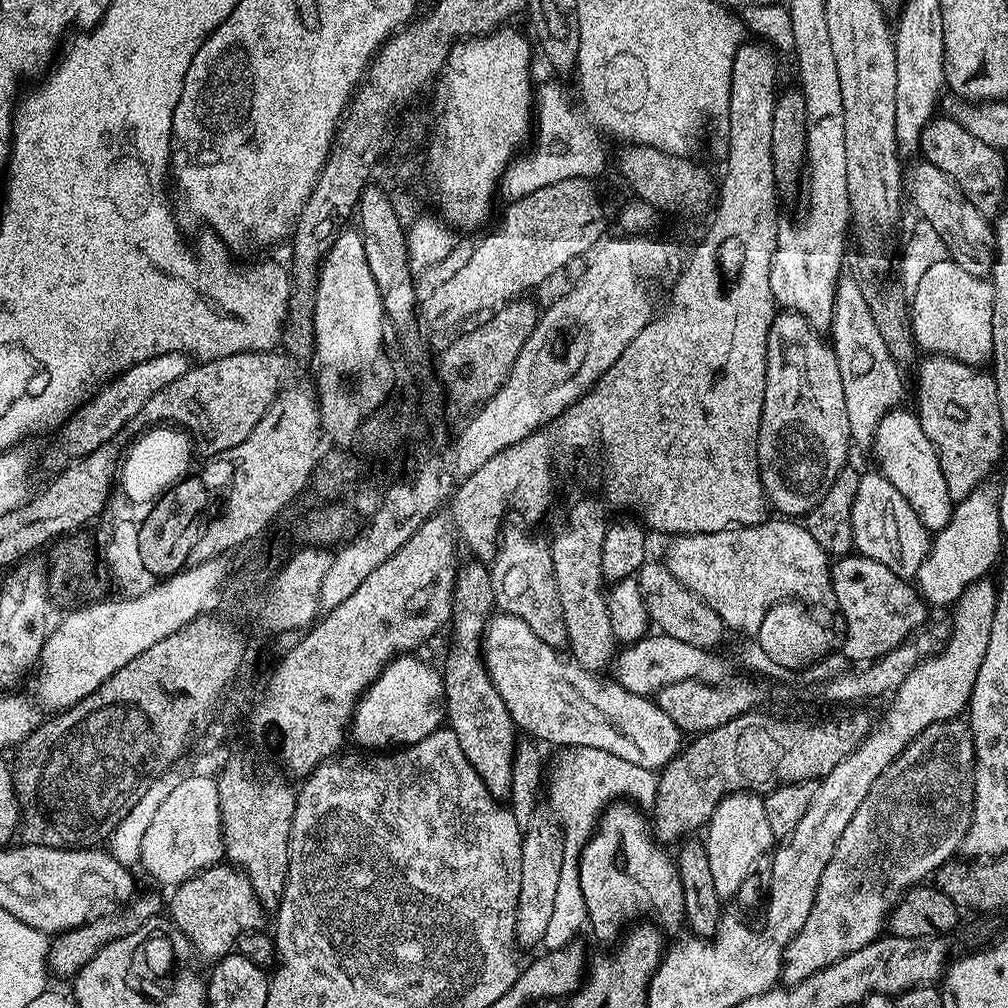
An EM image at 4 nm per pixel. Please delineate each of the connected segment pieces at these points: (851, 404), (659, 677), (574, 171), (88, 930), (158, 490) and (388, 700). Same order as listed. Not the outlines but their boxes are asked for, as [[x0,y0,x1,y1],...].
[[830,274,904,445],[614,634,728,697],[500,80,608,201],[48,894,164,980],[118,426,194,508],[350,654,445,750]]

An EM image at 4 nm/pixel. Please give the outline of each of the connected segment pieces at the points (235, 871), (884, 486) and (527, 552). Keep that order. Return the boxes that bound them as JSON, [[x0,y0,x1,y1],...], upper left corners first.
[[166,862,266,962],[850,470,930,578],[490,529,568,649]]

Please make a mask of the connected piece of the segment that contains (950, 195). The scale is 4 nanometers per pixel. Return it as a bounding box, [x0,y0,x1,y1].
[904,160,995,277]

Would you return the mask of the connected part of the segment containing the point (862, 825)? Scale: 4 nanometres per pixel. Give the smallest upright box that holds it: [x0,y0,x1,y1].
[782,719,976,986]

